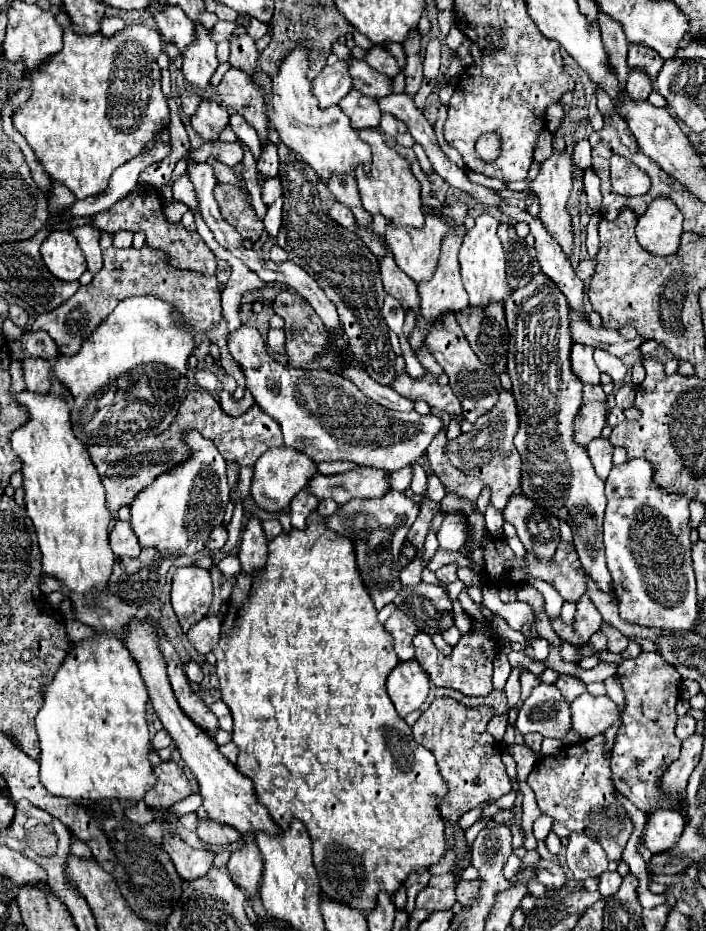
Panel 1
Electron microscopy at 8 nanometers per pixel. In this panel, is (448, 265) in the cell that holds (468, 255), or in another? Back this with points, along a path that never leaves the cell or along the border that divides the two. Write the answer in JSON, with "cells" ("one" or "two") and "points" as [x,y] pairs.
{"cells":"two","points":[[466,231],[458,252],[458,260],[462,282],[468,293],[469,306]]}

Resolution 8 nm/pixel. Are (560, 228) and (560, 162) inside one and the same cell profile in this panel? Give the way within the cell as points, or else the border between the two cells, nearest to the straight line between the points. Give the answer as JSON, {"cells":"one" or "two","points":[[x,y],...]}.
{"cells":"one","points":[[558,195]]}

